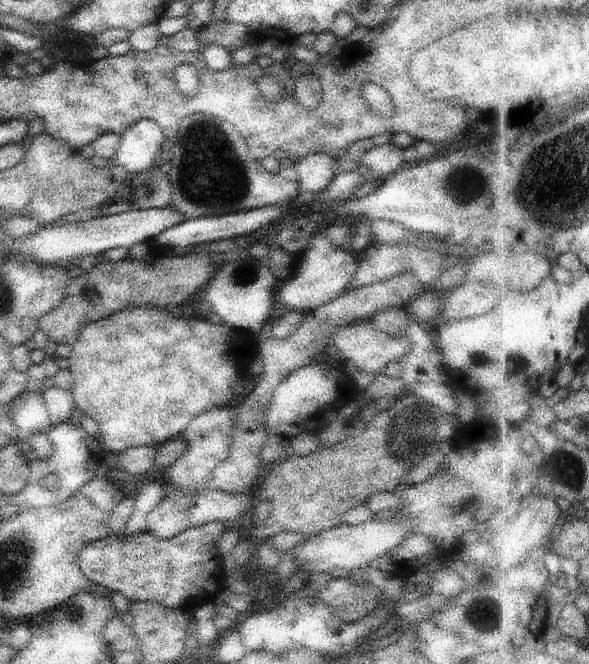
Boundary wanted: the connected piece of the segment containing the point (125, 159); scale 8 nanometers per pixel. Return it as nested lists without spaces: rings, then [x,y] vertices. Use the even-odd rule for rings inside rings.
[[[140,119],[121,134],[115,158],[128,174],[144,173],[159,162],[162,144],[166,144],[164,130],[152,119]]]

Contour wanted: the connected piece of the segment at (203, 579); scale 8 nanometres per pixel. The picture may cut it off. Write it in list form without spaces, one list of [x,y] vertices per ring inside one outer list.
[[[210,521],[200,526],[184,530],[174,538],[163,539],[150,533],[148,530],[138,532],[134,536],[106,535],[102,540],[90,542],[80,552],[80,568],[84,576],[104,586],[110,592],[120,592],[131,602],[160,602],[172,608],[186,608],[195,612],[202,604],[211,603],[217,593],[225,585],[222,556],[218,552],[218,541],[229,525],[220,521]]]

